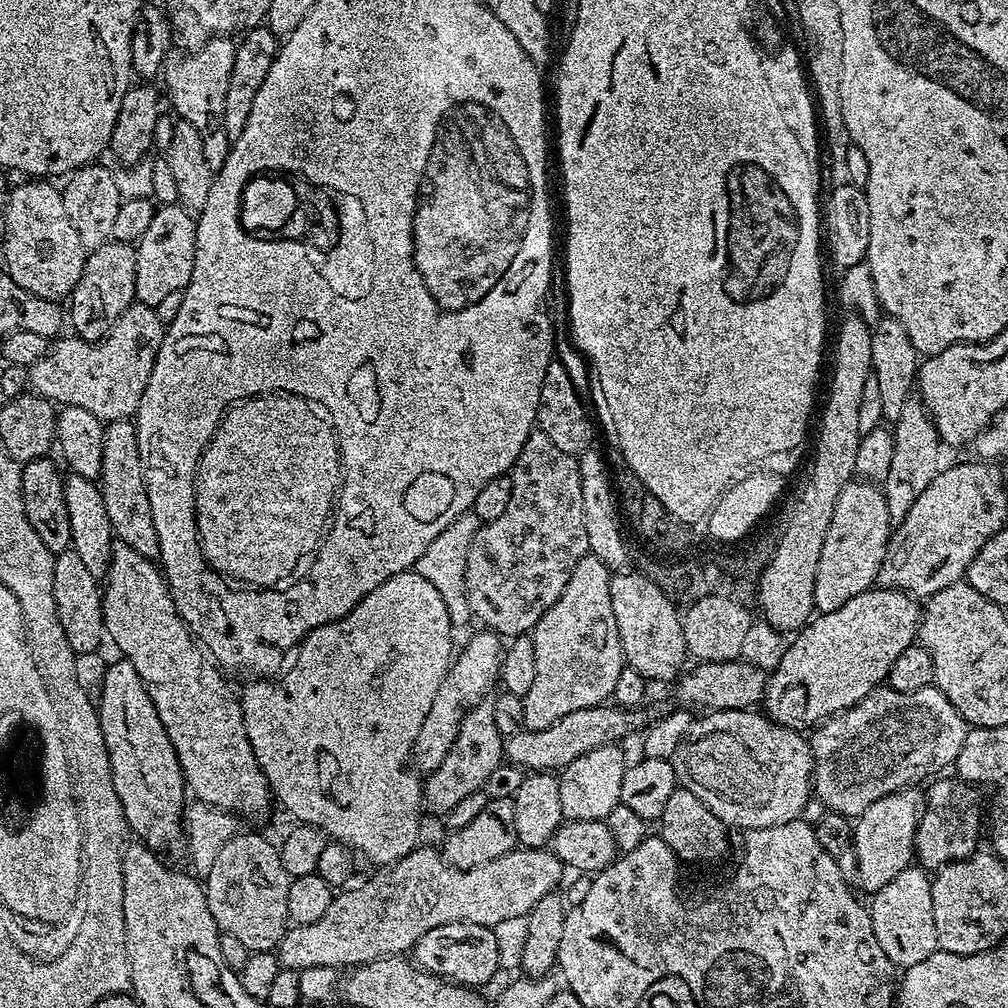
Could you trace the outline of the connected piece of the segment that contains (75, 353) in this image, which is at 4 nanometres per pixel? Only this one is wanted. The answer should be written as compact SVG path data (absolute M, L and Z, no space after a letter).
M133 302L98 343L77 336L69 336L70 338L64 338L57 343L55 341L43 358L29 367L29 387L37 395L44 396L57 405L79 406L104 423L131 419L141 402L142 394L145 393L146 382L149 381L157 352L164 341L165 331L165 323L158 318L153 305Z

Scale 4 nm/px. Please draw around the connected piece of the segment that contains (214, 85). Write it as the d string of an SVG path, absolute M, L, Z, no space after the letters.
M208 38L204 45L197 52L192 52L189 56L184 56L181 60L173 59L167 65L163 73L162 80L168 83L168 96L172 99L171 111L179 119L190 122L194 130L198 130L198 135L202 138L202 154L206 154L206 162L210 165L212 173L217 173L220 167L226 162L230 141L224 129L224 111L226 110L226 86L230 86L230 70L234 70L234 54L236 44L228 41L228 38Z

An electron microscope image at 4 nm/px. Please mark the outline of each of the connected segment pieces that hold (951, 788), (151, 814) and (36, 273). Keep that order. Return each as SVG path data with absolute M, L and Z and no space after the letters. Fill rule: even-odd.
M936 778L927 785L920 824L916 827L916 852L925 869L935 870L955 860L965 860L977 851L980 840L980 796L965 780ZM933 783L933 784L932 784ZM932 784L932 785L931 785ZM921 860L921 861L920 861Z
M116 658L116 661L105 670L104 681L100 684L98 711L102 734L106 738L106 750L110 754L114 790L118 790L118 802L122 802L122 810L126 814L131 835L139 843L153 850L170 847L182 836L182 813L186 807L184 772L180 769L178 754L162 726L162 718L158 718L158 710L154 702L150 702L150 694L142 678L138 678L138 670L134 670L134 666L128 660Z
M32 178L28 184L20 184L8 193L8 201L2 205L4 220L12 227L12 236L4 240L4 264L6 274L22 290L29 292L37 300L63 301L71 297L74 286L84 268L85 250L80 245L78 230L67 222L61 222L55 228L52 224L44 224L40 232L36 232L36 220L61 219L64 203L60 197L61 189L55 183L45 182L40 178Z

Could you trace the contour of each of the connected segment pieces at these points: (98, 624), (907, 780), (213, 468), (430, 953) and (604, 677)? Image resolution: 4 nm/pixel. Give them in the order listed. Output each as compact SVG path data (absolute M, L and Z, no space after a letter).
M72 547L64 552L55 553L54 562L54 606L58 606L58 622L62 622L62 631L66 633L66 642L70 642L70 650L76 652L77 657L84 658L91 652L100 648L100 643L105 643L104 631L104 598L102 595L101 581L83 564L81 556Z
M887 686L874 689L854 706L836 712L820 721L810 732L812 746L812 790L827 811L849 818L859 818L866 806L874 806L878 798L915 785L915 780L927 781L944 767L955 765L958 750L966 738L969 725L954 710L952 703L935 686L913 692L899 692Z
M256 394L233 404L221 418L216 433L208 439L208 444L200 455L200 465L196 468L196 532L200 535L200 549L204 552L208 567L229 581L239 582L244 586L255 586L260 590L279 585L279 580L287 581L289 579L287 576L295 570L296 563L303 556L311 557L324 539L330 517L334 512L334 505L338 500L341 479L340 442L336 438L336 429L303 396Z
M450 922L446 926L434 926L434 930L429 930L427 934L422 934L422 938L418 938L414 949L414 963L422 971L441 976L451 984L463 984L466 988L480 990L483 989L483 984L488 984L495 978L496 972L501 971L498 962L498 938L493 929L474 922Z
M591 554L583 556L578 562L578 566L574 566L574 570L570 570L570 582L566 582L566 590L562 590L562 598L558 598L558 602L554 602L554 606L550 606L550 610L546 610L546 614L542 614L542 618L532 629L530 635L534 642L534 683L530 685L530 691L522 697L524 704L523 727L527 731L546 730L546 726L554 726L554 722L558 722L558 718L566 718L566 714L574 714L574 710L599 708L611 697L614 686L618 682L618 674L622 674L622 670L626 666L622 642L618 638L618 622L614 622L614 609L610 606L610 582L612 578L613 573L598 557Z

